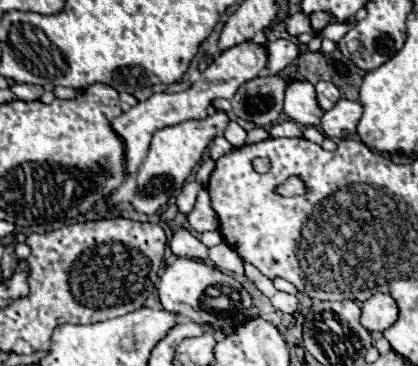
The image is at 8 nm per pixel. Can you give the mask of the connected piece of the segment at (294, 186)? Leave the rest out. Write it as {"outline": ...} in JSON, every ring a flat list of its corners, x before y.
{"outline":[[290,178,286,184,278,188,278,194,302,194,302,192,304,192,304,184,298,178]]}

